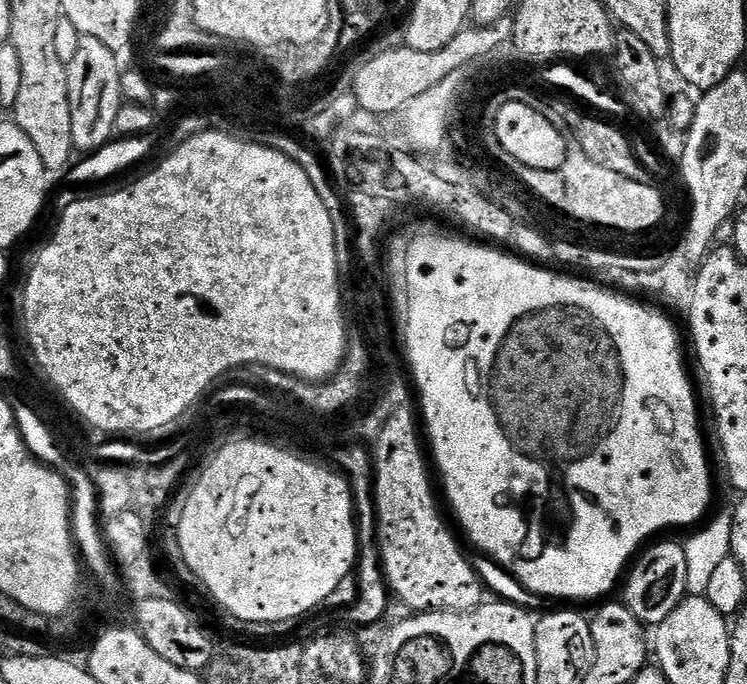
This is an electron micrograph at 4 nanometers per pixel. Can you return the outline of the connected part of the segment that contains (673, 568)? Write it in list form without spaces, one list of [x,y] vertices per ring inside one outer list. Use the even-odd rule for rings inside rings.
[[[664,540],[661,544],[655,544],[645,547],[639,553],[638,559],[631,565],[626,576],[626,583],[623,585],[625,588],[622,602],[630,610],[630,614],[634,614],[634,618],[638,618],[640,623],[645,626],[655,626],[666,622],[670,610],[674,610],[674,606],[681,604],[688,595],[686,554],[683,543],[675,544],[672,540]]]

